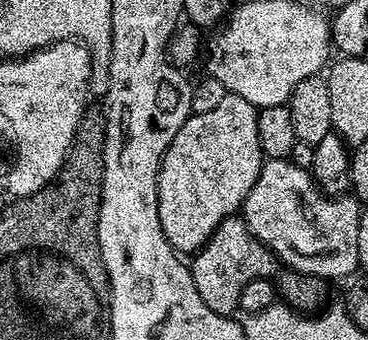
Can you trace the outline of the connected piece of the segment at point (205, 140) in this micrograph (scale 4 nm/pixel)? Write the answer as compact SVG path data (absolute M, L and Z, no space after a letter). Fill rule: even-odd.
M222 94L211 108L195 111L176 130L176 138L168 146L158 169L158 217L164 238L179 254L193 254L208 242L208 238L229 216L235 215L248 198L248 190L256 186L264 157L260 150L258 129L259 109L253 108L244 98Z

